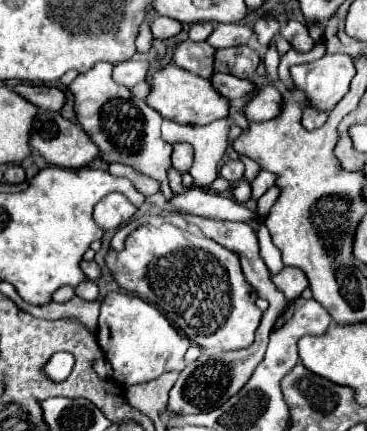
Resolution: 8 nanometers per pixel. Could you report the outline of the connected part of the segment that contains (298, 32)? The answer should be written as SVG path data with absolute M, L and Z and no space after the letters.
M294 19L286 21L286 25L280 29L280 35L298 51L310 51L314 47L314 39L310 37L308 27Z

